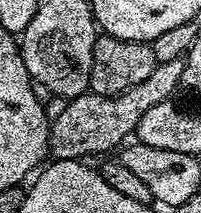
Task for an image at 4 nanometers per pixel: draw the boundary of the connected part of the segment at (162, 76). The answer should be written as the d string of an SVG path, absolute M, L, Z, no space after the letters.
M185 58L160 62L152 76L144 80L144 84L136 84L136 88L128 88L128 92L123 94L100 96L87 92L79 98L69 99L64 112L53 115L50 122L49 153L54 154L53 157L58 160L90 160L93 154L106 154L114 149L117 151L127 141L125 138L129 134L131 137L137 131L140 116L144 116L144 112L148 112L152 104L167 101L173 95L170 93L176 88L179 89L185 63Z

